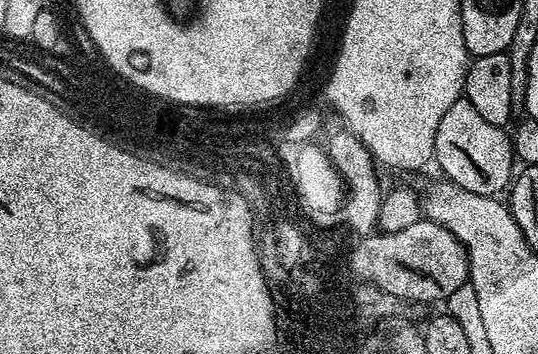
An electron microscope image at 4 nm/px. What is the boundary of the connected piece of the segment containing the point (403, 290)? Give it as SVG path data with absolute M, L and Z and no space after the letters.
M421 220L402 232L373 232L357 242L350 260L353 275L407 301L443 303L469 281L468 251L442 224Z

